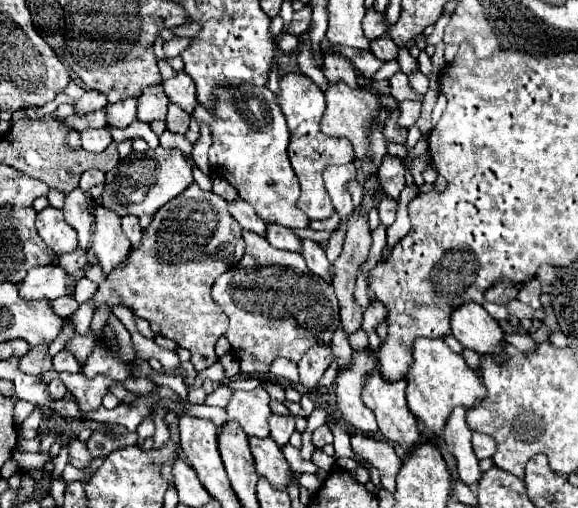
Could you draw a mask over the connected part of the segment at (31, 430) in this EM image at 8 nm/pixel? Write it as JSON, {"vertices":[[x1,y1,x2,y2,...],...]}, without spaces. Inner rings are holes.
{"vertices":[[35,407,35,410,30,414,30,416,18,425,19,436,25,439,33,439,37,436,37,429,42,420,43,412]]}

